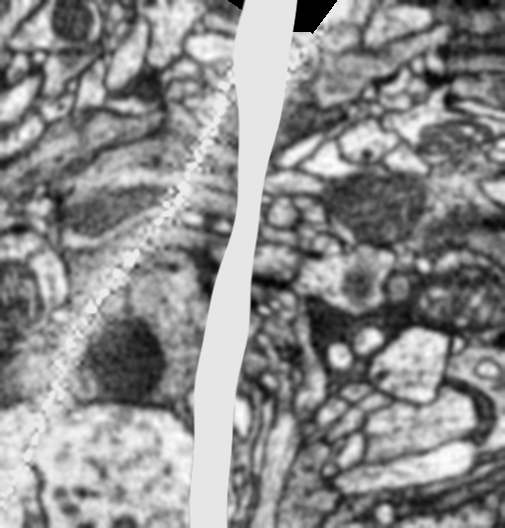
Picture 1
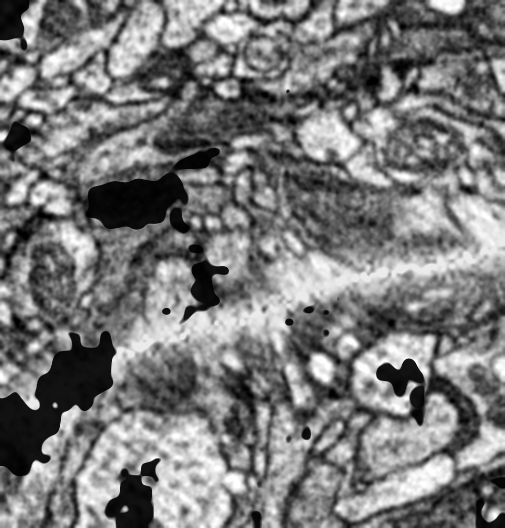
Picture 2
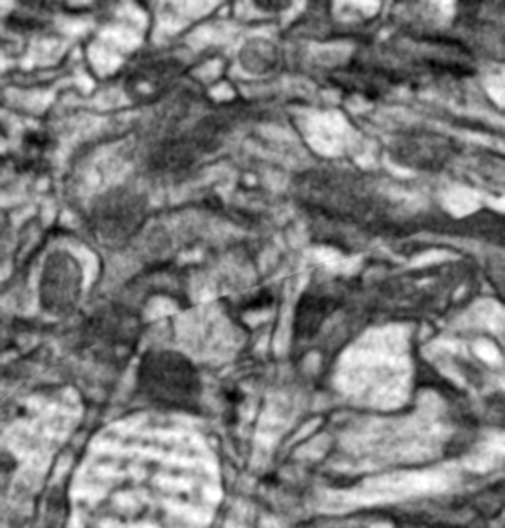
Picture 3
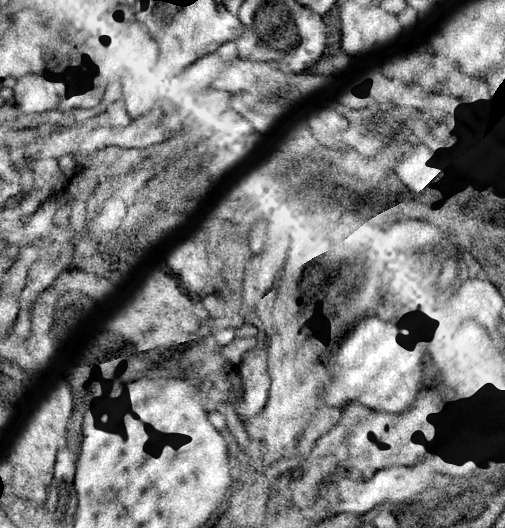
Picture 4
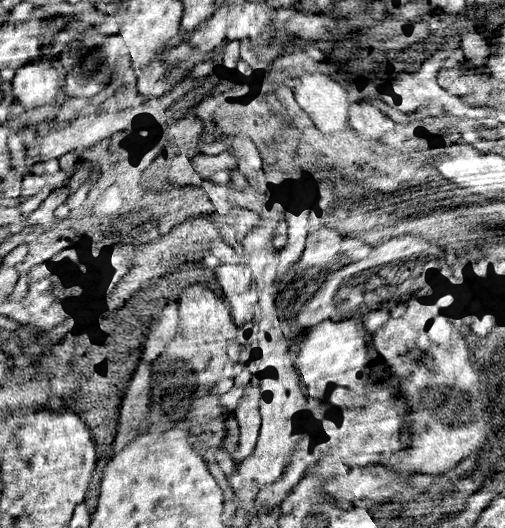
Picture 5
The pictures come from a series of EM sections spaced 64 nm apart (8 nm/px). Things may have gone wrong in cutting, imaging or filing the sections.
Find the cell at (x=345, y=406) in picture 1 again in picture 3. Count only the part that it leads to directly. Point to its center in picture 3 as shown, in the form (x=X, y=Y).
(x=310, y=426)

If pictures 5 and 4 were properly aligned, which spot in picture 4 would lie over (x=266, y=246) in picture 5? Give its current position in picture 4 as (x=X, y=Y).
(x=243, y=252)

